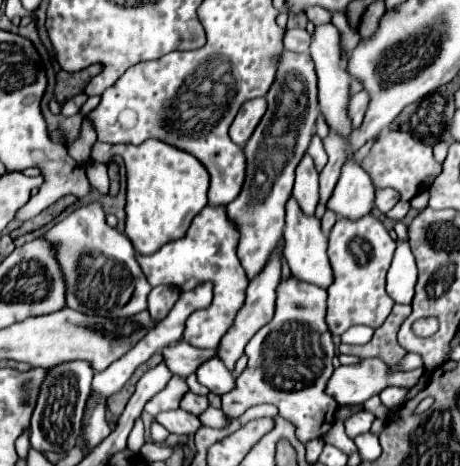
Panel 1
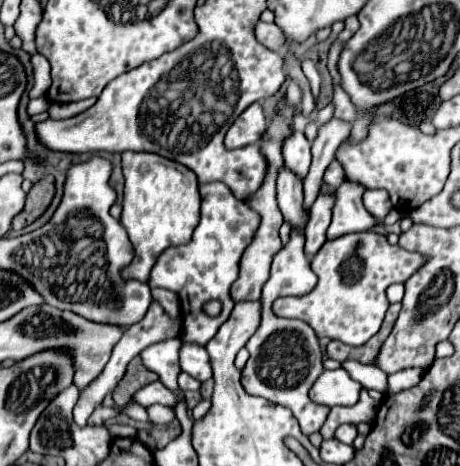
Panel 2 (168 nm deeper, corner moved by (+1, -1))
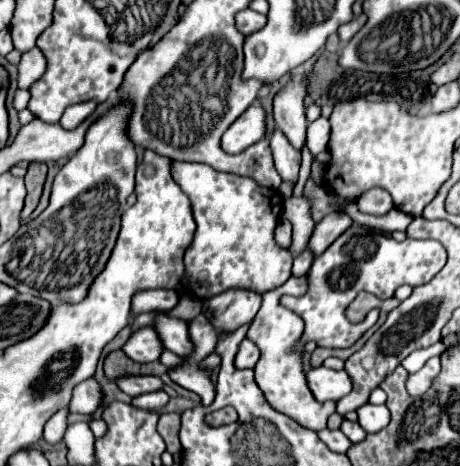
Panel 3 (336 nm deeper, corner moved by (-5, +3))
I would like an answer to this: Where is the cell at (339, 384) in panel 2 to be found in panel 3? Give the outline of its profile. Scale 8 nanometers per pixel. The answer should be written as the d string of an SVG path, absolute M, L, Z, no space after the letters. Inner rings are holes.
M318 366L318 368L312 368L306 374L306 378L314 398L320 402L326 402L326 400L338 402L340 398L348 396L348 392L352 392L352 380L346 370L332 370L326 366Z

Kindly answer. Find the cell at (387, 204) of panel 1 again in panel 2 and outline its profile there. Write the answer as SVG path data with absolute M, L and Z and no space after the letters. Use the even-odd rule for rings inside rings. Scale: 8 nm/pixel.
M366 190L362 196L362 202L364 202L364 208L380 222L392 210L392 204L390 204L386 190Z

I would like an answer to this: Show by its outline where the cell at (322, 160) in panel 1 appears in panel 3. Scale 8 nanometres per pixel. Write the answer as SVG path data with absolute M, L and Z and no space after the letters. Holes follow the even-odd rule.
M242 10L236 14L236 28L244 34L250 36L258 30L262 30L266 26L266 16L264 14L256 14L254 10Z

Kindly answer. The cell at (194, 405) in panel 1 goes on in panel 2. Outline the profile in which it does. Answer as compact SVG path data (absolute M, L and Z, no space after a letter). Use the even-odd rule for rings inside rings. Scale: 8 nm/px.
M160 380L154 384L148 384L146 388L138 390L138 396L134 396L134 402L140 406L150 406L150 404L164 404L164 406L174 406L176 400L184 400L182 392L172 392L168 390Z

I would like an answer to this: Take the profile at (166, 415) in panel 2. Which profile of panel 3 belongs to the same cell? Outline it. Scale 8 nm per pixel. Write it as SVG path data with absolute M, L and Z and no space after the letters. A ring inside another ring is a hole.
M160 390L160 392L152 392L152 394L144 394L144 396L134 398L132 406L138 406L148 412L158 412L168 404L168 400L170 400L170 396L164 390Z

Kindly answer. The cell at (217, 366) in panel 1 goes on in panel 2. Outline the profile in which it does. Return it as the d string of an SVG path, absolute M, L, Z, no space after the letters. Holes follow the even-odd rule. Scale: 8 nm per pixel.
M182 342L180 368L182 368L182 372L194 376L200 382L206 382L208 378L212 378L210 358L206 354L206 348L200 346L200 344L186 344L186 342Z

